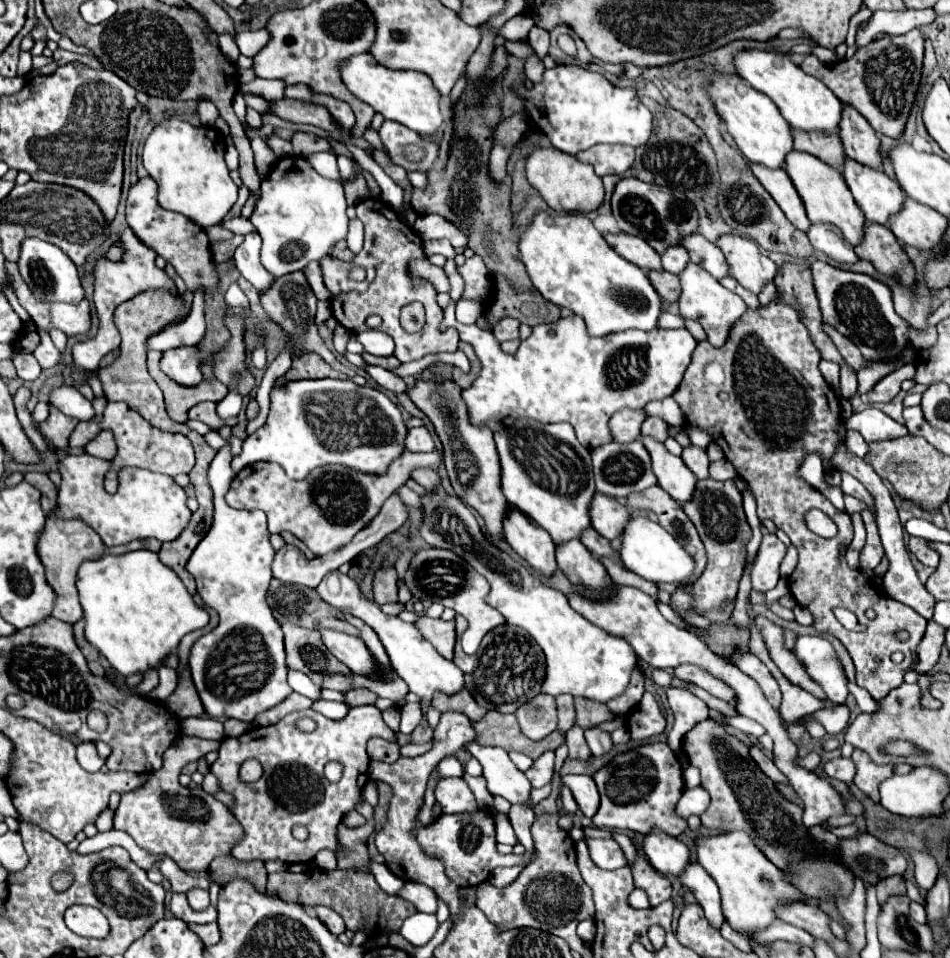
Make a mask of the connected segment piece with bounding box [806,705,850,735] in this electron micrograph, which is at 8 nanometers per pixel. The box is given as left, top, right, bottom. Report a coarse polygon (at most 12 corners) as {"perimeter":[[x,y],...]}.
{"perimeter":[[846,705],[820,709],[806,717],[820,721],[830,735],[848,727]]}

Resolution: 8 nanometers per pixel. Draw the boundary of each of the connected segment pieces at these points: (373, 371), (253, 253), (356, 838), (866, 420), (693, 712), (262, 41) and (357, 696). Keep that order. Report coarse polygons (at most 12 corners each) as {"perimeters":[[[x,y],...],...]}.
{"perimeters":[[[376,365],[364,371],[384,389],[404,393],[406,381]],[[246,235],[234,261],[258,293],[274,285],[260,263],[260,235]],[[338,825],[338,869],[366,871],[370,861],[364,839],[374,831]],[[874,407],[854,413],[856,427],[868,443],[910,435],[904,425]],[[668,687],[674,713],[668,745],[678,753],[682,737],[708,719],[708,705],[688,689]],[[268,31],[236,33],[240,53],[254,57],[266,47]],[[348,691],[348,707],[372,705],[372,691]]]}

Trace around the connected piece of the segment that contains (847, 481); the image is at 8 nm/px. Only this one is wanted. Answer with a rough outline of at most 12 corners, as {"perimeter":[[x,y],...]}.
{"perimeter":[[841,473],[843,493],[858,497],[872,507],[872,497],[868,495],[858,479],[848,473]]}

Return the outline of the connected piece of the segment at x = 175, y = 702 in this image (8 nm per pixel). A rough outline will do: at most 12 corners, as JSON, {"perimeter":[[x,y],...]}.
{"perimeter":[[188,667],[166,699],[178,719],[204,715],[204,705]]}

